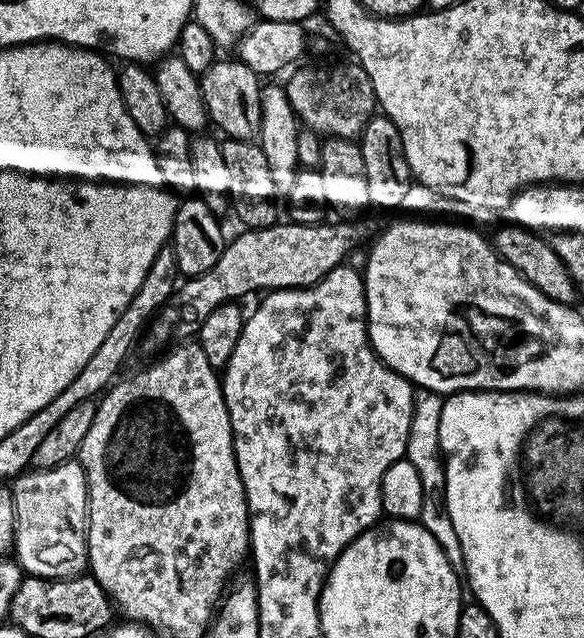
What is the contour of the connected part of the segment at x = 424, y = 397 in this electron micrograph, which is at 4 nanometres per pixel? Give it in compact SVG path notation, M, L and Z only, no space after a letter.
M417 388L413 399L412 424L409 425L408 445L404 458L412 461L416 473L420 473L420 481L424 481L424 509L421 524L432 537L436 537L436 545L444 549L444 557L448 557L448 565L459 577L465 576L464 549L460 549L460 537L456 537L456 529L452 526L452 517L448 517L446 508L446 464L440 445L440 413L443 412L445 400L438 392Z

